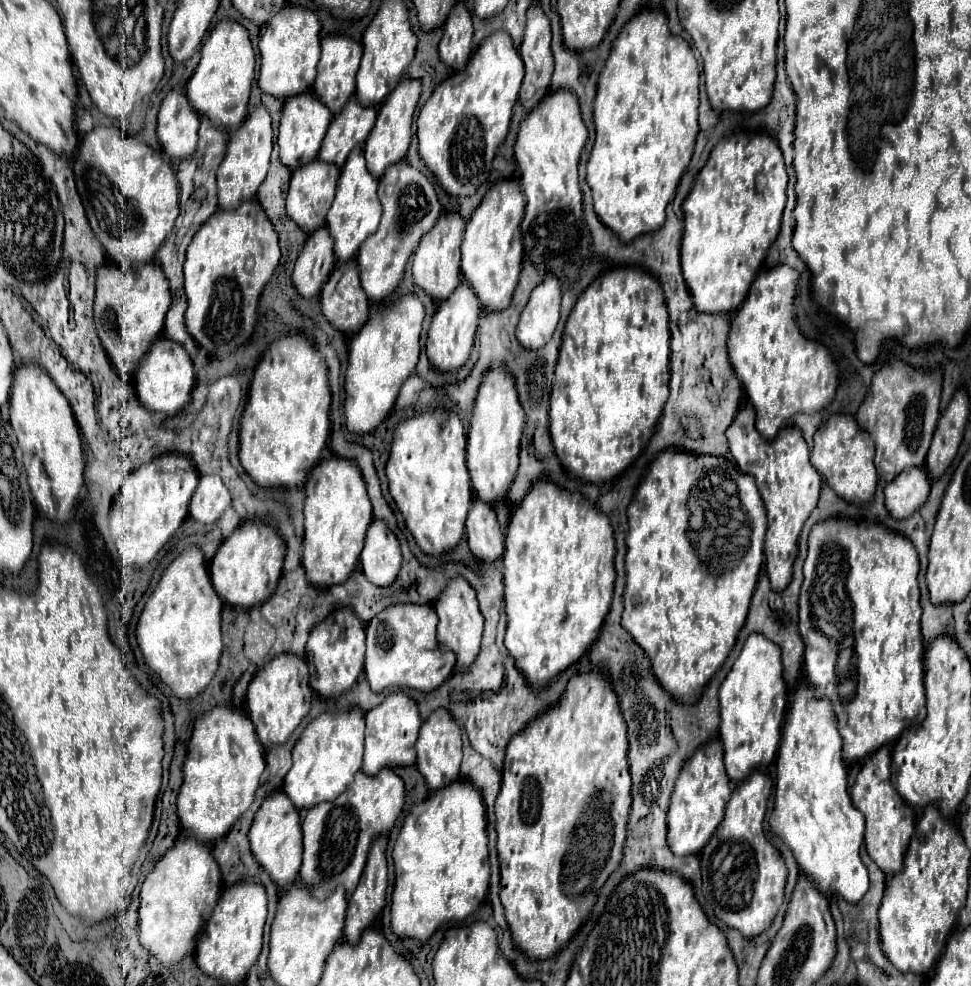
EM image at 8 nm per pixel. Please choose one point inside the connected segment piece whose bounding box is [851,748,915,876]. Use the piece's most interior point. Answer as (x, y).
(889, 823)

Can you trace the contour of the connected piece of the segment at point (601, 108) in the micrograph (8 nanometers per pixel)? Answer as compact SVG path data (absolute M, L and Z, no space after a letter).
M641 10L619 32L611 54L597 82L593 100L595 144L587 162L587 184L593 192L593 206L599 220L623 242L639 234L653 232L665 222L665 208L675 196L681 174L685 172L693 148L699 108L699 72L689 44L669 32L669 20L661 10Z

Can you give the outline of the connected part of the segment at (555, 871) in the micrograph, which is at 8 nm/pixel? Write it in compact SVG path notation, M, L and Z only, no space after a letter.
M589 670L583 674L575 674L561 700L549 708L543 716L533 718L521 732L517 732L505 752L505 764L503 764L503 782L501 792L495 804L495 830L497 830L497 852L501 862L501 904L505 908L505 920L509 924L509 930L513 934L515 944L529 956L529 958L551 958L555 952L559 952L571 936L579 930L579 926L589 916L599 888L605 884L605 880L611 876L611 872L621 862L621 850L625 842L625 826L631 810L631 776L629 776L629 762L627 762L627 726L623 722L621 710L619 710L619 698L615 690L611 690L611 682L607 682L605 674L599 674L599 670Z

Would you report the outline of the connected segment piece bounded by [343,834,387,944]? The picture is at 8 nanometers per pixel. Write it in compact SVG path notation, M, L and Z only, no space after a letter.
M379 834L371 844L371 854L367 856L367 866L363 870L363 878L359 886L349 898L347 918L343 936L345 942L357 944L361 932L375 922L385 906L385 890L387 890L387 860L385 860L387 834Z

